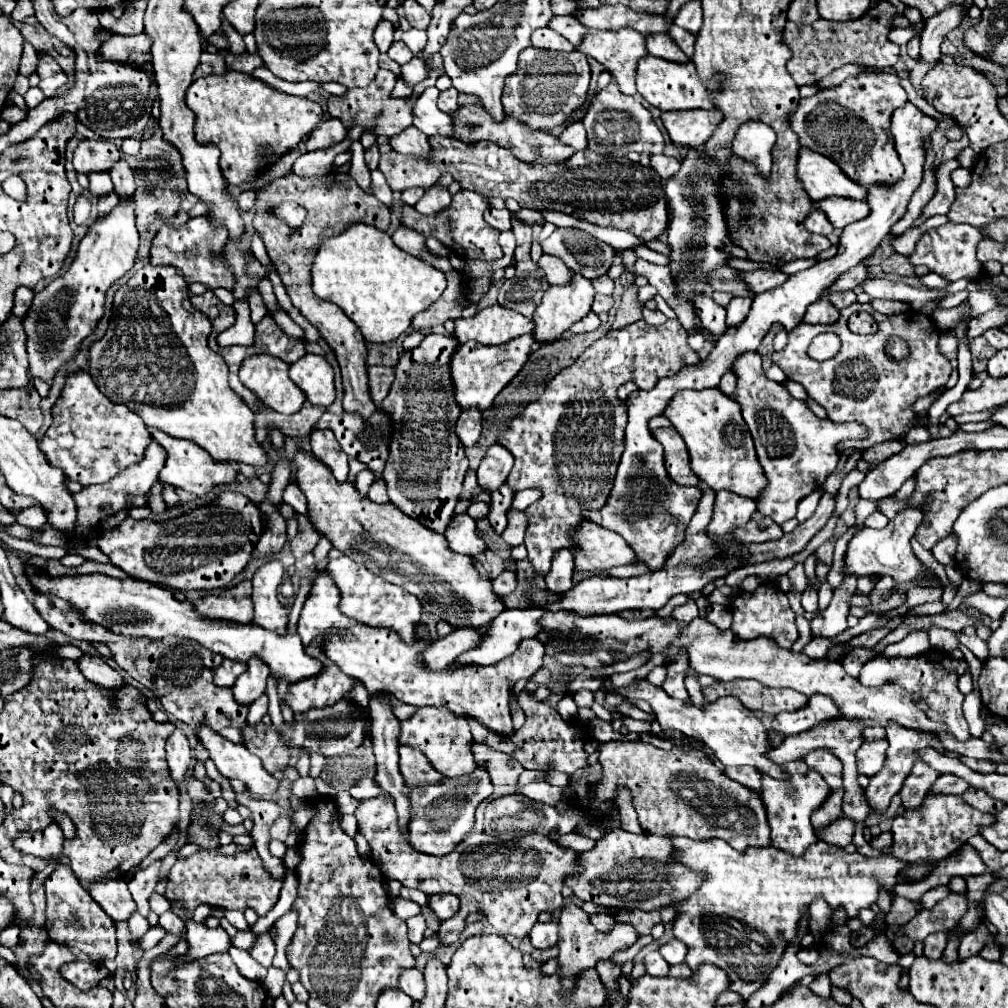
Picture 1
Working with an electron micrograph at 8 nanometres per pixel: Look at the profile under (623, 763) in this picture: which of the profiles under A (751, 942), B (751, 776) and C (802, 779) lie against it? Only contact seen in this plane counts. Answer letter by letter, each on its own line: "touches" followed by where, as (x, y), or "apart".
A: touches (720, 839)
B: touches (740, 783)
C: touches (766, 818)

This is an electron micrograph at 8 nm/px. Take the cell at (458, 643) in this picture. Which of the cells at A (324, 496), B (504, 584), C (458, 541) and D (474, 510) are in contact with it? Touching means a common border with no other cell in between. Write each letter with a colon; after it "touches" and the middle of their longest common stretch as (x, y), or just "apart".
A: touches (467, 625)
B: apart
C: apart
D: apart

